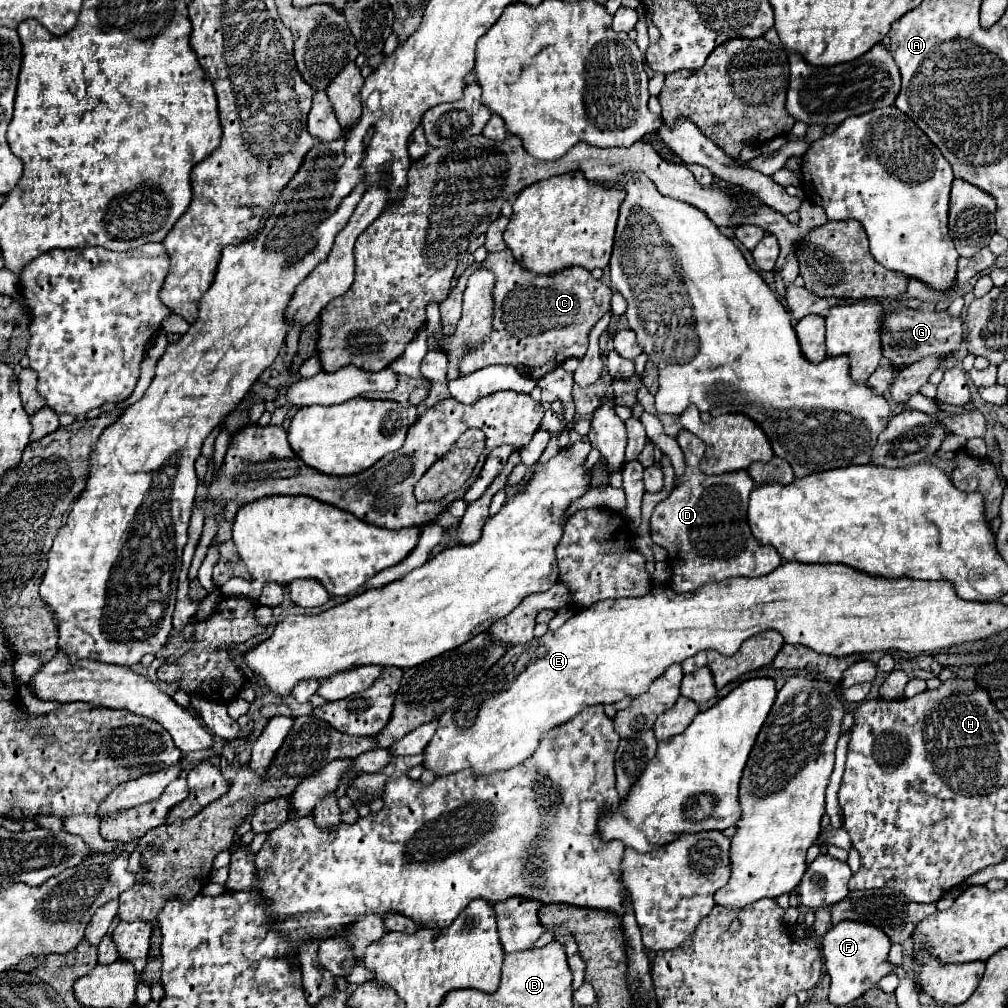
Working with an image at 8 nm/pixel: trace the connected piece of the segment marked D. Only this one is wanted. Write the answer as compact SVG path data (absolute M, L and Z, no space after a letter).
M681 429L677 435L677 443L683 449L685 455L685 473L683 477L675 483L671 495L663 499L653 515L651 515L651 539L653 543L661 545L667 549L667 565L671 567L671 577L669 577L669 587L677 593L689 593L705 583L711 581L723 581L729 577L761 577L771 573L781 565L781 557L775 547L759 545L753 539L753 533L747 523L747 505L749 505L749 495L751 489L755 489L753 479L749 477L747 471L735 471L735 473L723 473L717 477L705 477L699 471L699 461L705 453L705 443L689 433L687 429Z

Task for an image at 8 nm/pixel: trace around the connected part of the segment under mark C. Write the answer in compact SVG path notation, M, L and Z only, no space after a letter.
M505 249L501 253L489 253L483 263L473 263L465 269L457 287L451 289L449 297L439 305L445 335L455 333L467 279L477 269L493 271L493 301L499 301L499 325L493 327L489 339L483 343L483 367L495 363L513 365L521 375L537 381L563 361L571 357L581 359L589 345L589 331L611 309L611 289L603 281L593 279L587 269L571 267L553 275L535 275L525 271L513 259L511 251Z

